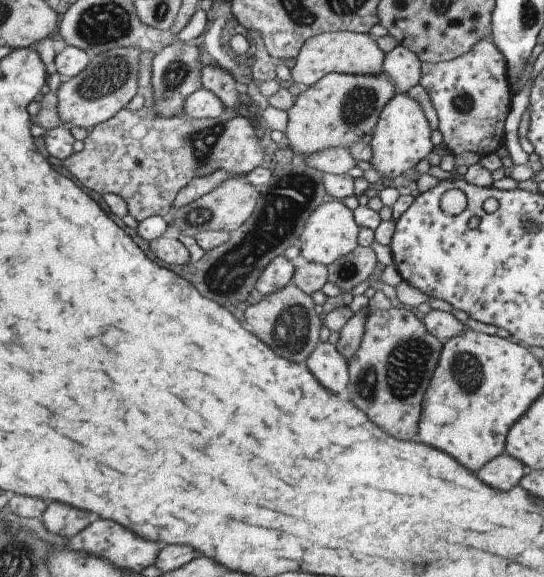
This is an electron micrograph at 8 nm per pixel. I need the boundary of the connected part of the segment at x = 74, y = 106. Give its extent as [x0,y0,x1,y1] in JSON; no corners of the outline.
[55,48,139,130]

